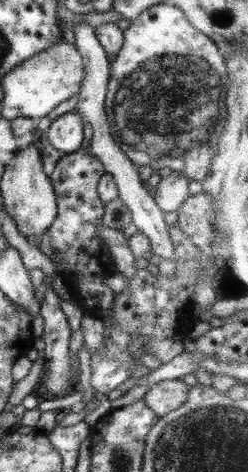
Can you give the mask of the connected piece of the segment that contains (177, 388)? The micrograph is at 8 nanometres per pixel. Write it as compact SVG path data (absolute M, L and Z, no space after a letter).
M179 379L160 381L149 387L141 401L160 418L184 404L189 387Z

